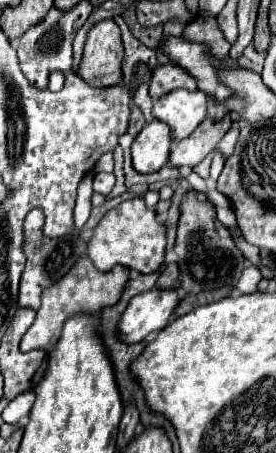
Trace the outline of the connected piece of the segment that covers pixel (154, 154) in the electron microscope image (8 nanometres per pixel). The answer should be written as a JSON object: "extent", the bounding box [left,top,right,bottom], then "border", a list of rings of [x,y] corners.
{"extent":[132,120,172,174],"border":[[[152,120],[142,128],[132,144],[132,164],[140,174],[160,170],[170,154],[172,134],[170,126],[160,120]]]}

